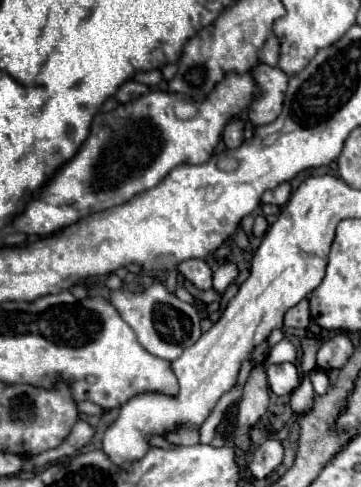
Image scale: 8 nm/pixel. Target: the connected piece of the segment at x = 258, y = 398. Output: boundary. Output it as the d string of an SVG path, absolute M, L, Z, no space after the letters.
M266 341L258 345L252 355L256 359L256 367L250 371L250 377L244 385L244 395L240 399L240 409L238 409L238 421L232 433L234 445L244 453L250 449L252 427L260 421L260 417L268 409L268 381L266 381L266 371L262 369L264 349L266 349Z

